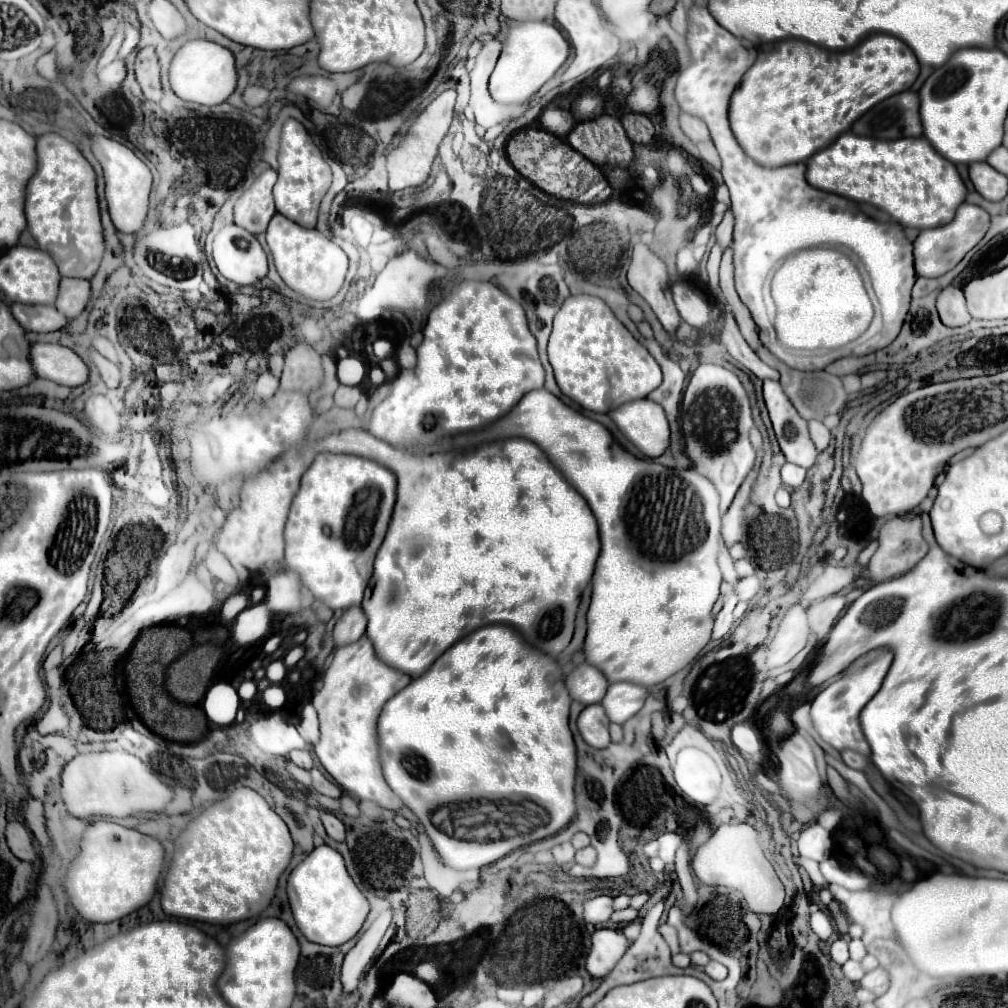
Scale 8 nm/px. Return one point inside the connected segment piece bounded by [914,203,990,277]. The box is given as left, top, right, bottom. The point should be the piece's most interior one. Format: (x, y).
(936, 251)

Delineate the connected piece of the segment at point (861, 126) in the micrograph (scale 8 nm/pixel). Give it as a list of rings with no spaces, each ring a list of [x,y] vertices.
[[[904,91],[892,95],[864,113],[854,125],[852,133],[876,137],[876,139],[900,139],[900,137],[920,137],[920,113],[918,113],[918,93]]]

